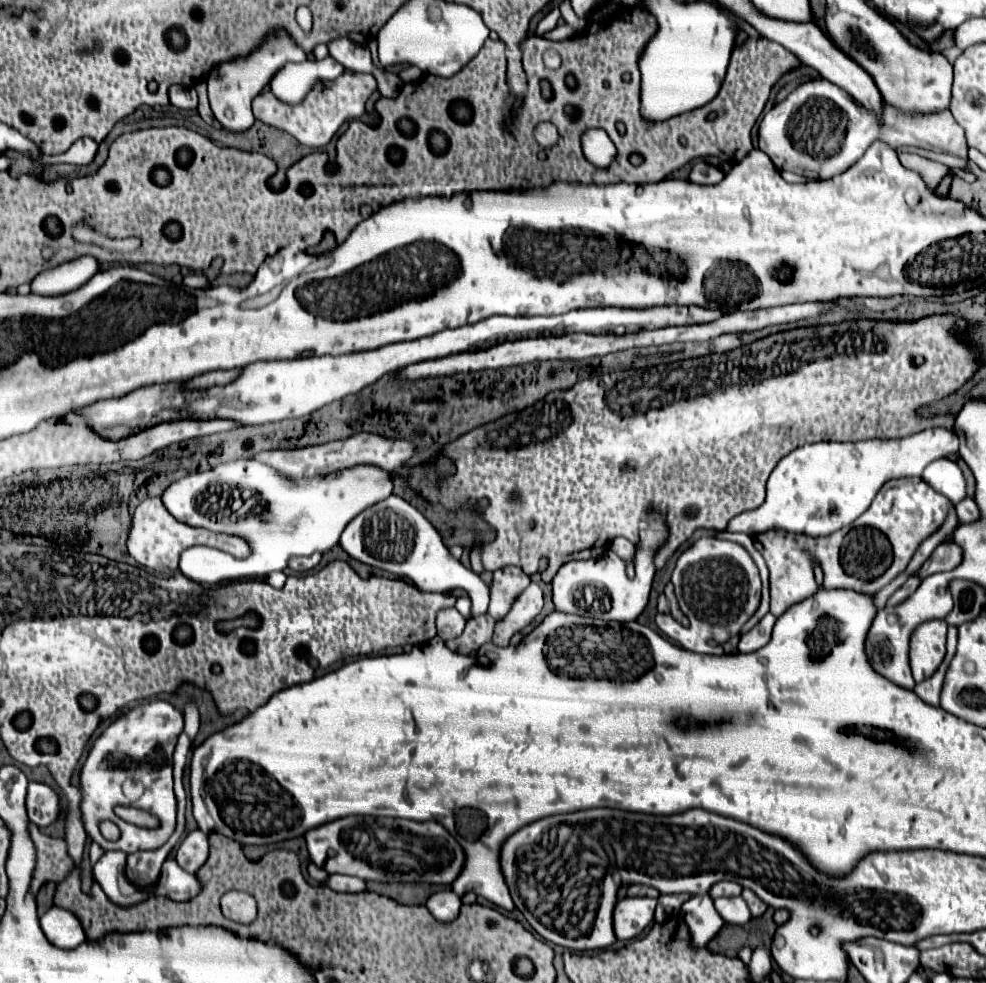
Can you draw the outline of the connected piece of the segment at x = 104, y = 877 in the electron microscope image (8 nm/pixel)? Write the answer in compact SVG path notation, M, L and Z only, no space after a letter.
M105 851L103 857L95 863L93 875L95 875L97 883L101 885L101 889L105 891L105 895L113 903L123 905L123 895L121 895L119 885L117 885L117 871L119 871L119 867L123 867L123 853L119 853L119 851Z

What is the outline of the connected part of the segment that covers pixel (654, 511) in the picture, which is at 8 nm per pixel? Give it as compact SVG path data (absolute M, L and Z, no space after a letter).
M649 507L647 517L639 529L639 533L645 533L645 543L637 545L633 565L635 565L635 577L629 579L625 573L627 563L615 555L613 551L605 551L599 559L587 559L587 561L569 561L561 565L557 575L553 577L553 603L557 611L563 613L579 613L583 617L599 617L603 621L617 621L627 623L635 621L639 613L645 609L653 575L655 575L655 563L653 557L657 555L657 549L665 543L665 537L669 535L667 529L667 513L661 507Z

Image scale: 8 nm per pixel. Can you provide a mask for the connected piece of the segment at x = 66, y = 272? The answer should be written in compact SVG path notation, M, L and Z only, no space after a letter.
M85 255L73 261L65 261L65 265L57 265L49 271L41 271L31 281L31 291L37 295L63 295L85 285L99 271L99 263Z

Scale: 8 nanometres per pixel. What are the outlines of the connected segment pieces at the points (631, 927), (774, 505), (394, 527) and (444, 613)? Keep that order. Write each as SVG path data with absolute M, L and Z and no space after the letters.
M625 897L615 905L613 929L619 941L629 941L643 933L643 929L653 921L657 899L649 897Z
M925 429L919 433L913 433L909 437L901 439L867 439L857 443L811 443L803 445L795 451L791 451L787 457L779 461L779 465L773 469L769 481L767 481L767 499L761 507L743 511L741 515L733 517L729 523L729 531L747 533L747 535L759 535L769 529L783 529L803 535L831 535L845 525L851 525L867 507L871 505L877 491L883 487L883 483L899 477L921 477L923 469L941 457L947 457L949 453L959 449L959 439L949 429Z
M389 495L377 505L361 511L353 521L349 521L339 543L353 559L385 569L397 577L409 577L421 591L445 593L465 589L472 601L471 617L487 613L489 585L459 559L455 559L443 545L439 531L425 519L421 511L399 495Z
M455 607L441 609L437 613L437 635L443 641L459 637L463 633L463 629L465 629L465 617Z

